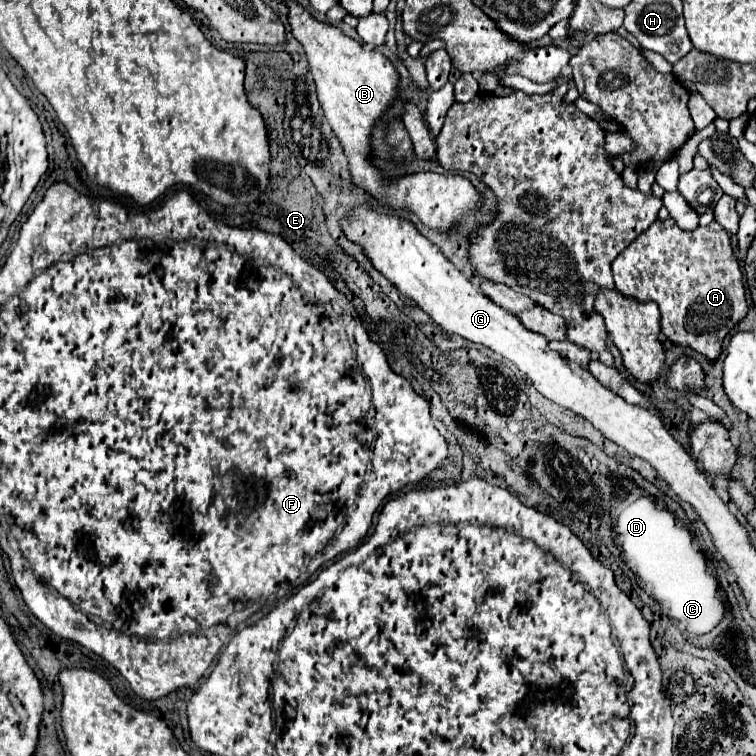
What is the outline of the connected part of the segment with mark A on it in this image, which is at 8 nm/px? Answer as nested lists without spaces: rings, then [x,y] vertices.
[[[672,217],[664,221],[656,219],[636,241],[632,241],[632,245],[628,245],[628,249],[624,249],[614,259],[612,271],[614,271],[616,289],[620,293],[638,297],[640,301],[658,303],[662,333],[672,343],[692,347],[694,351],[706,355],[710,361],[720,355],[722,339],[726,337],[726,333],[748,313],[742,271],[738,259],[732,253],[730,235],[716,221],[706,227],[698,227],[692,233],[686,233],[676,225],[676,221],[672,221]]]

